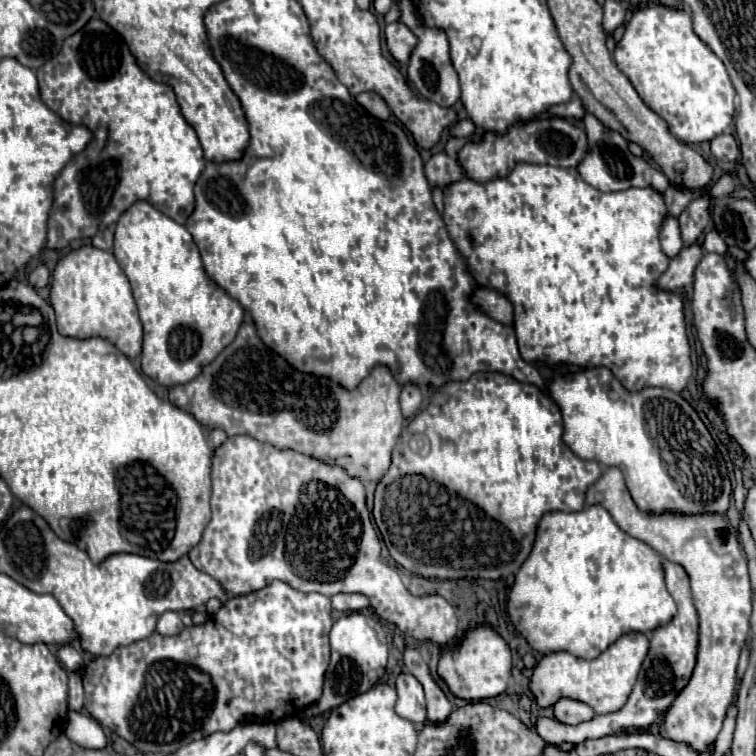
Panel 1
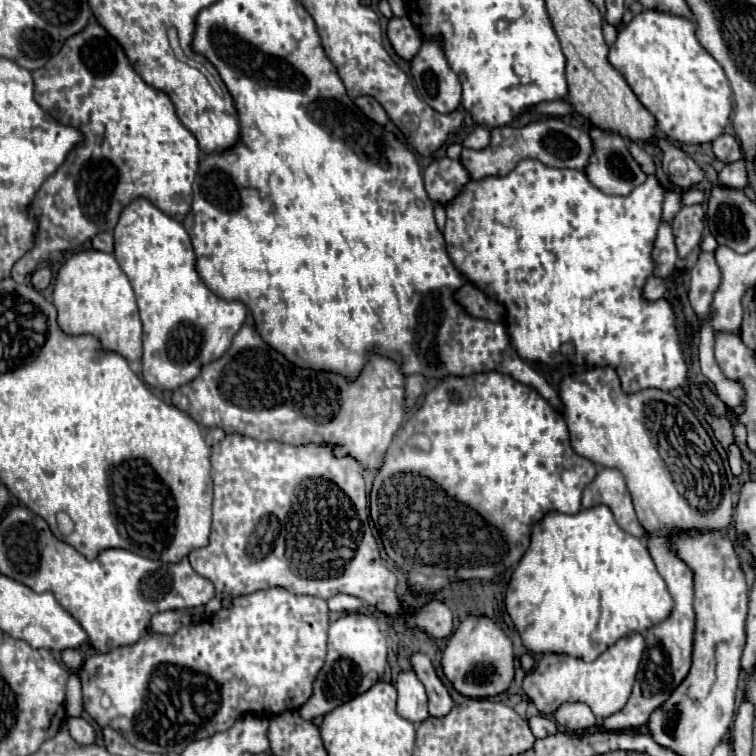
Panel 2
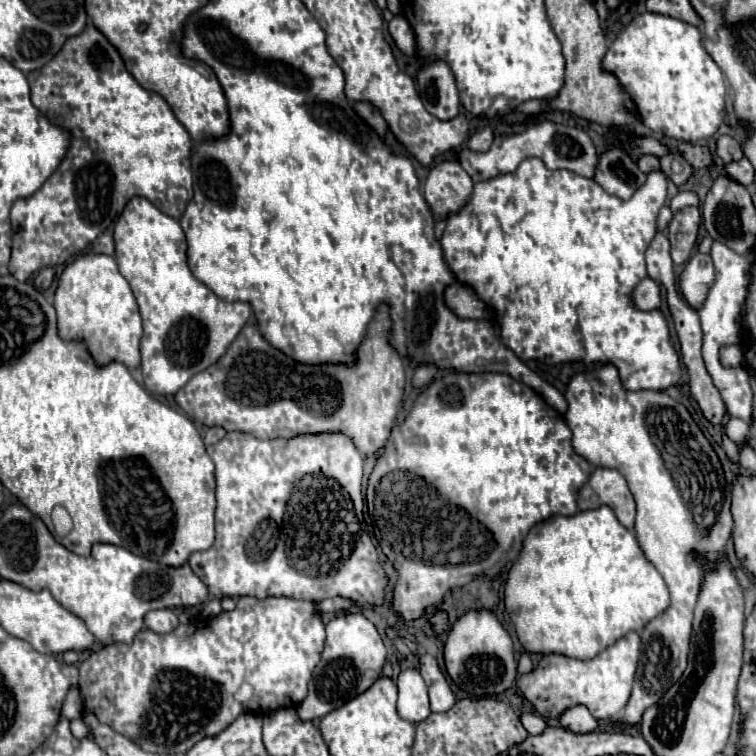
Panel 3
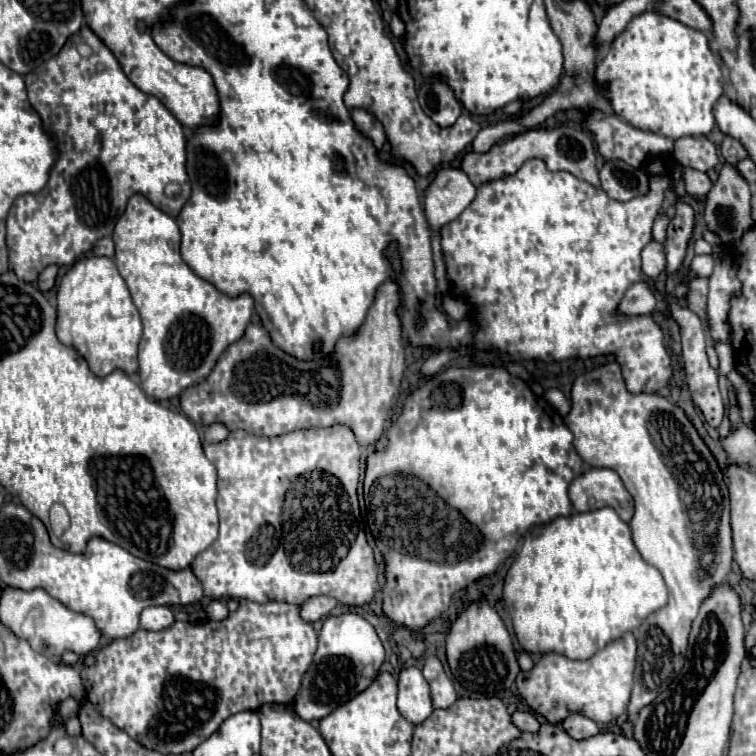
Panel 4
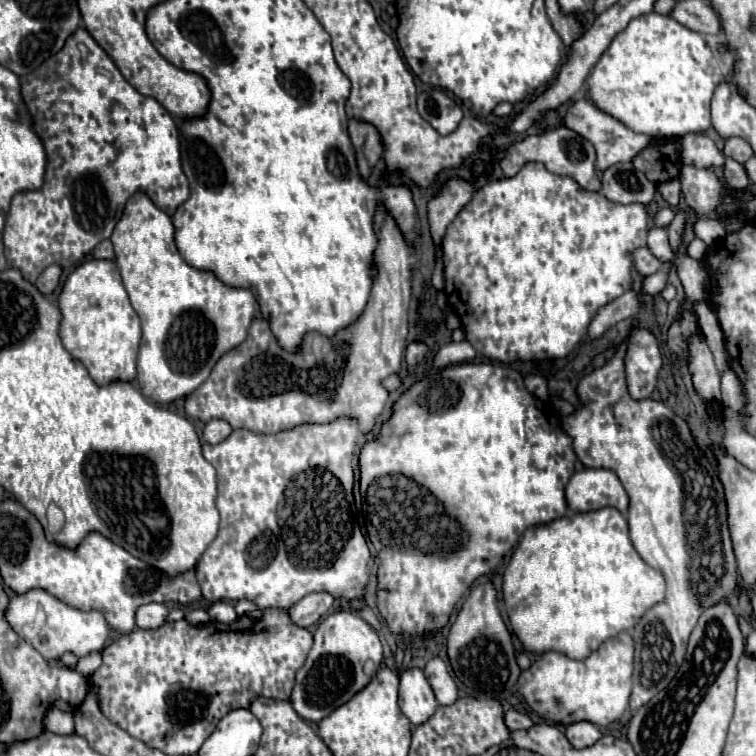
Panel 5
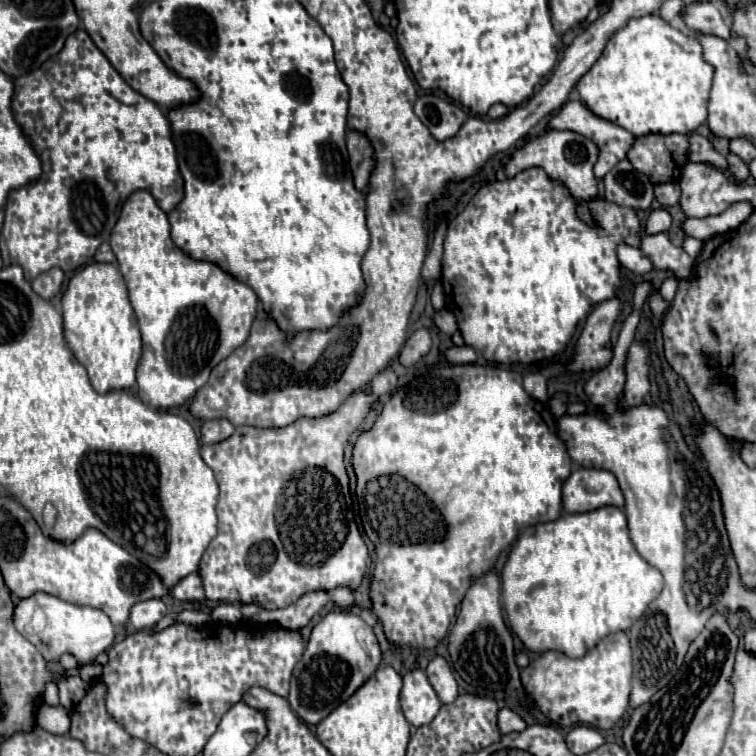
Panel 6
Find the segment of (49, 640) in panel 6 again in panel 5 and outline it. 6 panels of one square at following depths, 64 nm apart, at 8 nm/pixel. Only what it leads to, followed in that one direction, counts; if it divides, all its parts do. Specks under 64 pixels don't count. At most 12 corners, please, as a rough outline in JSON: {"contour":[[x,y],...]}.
{"contour":[[46,590],[14,596],[6,620],[46,660],[102,652],[110,626]]}

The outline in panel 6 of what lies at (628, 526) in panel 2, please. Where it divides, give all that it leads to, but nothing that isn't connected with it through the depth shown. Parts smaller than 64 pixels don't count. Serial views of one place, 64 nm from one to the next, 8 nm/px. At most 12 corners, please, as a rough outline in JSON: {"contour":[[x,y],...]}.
{"contour":[[576,468],[562,488],[564,512],[622,506],[608,470]]}

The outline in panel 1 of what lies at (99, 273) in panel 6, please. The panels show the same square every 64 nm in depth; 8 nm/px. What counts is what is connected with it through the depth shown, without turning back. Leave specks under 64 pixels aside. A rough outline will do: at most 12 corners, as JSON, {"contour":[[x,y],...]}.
{"contour":[[112,252],[60,258],[50,288],[60,334],[100,336],[130,360],[142,324]]}

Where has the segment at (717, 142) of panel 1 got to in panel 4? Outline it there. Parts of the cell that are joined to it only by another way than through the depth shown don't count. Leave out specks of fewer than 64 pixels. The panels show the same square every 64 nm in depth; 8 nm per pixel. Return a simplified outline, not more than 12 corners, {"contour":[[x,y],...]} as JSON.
{"contour":[[724,136],[720,152],[730,164],[748,158],[748,150],[732,136]]}

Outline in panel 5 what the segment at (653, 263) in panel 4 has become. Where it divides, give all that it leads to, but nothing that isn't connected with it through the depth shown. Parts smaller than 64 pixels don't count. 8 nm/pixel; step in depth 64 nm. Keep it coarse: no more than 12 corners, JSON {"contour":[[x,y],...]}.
{"contour":[[648,248],[632,252],[632,264],[642,276],[660,270]]}

